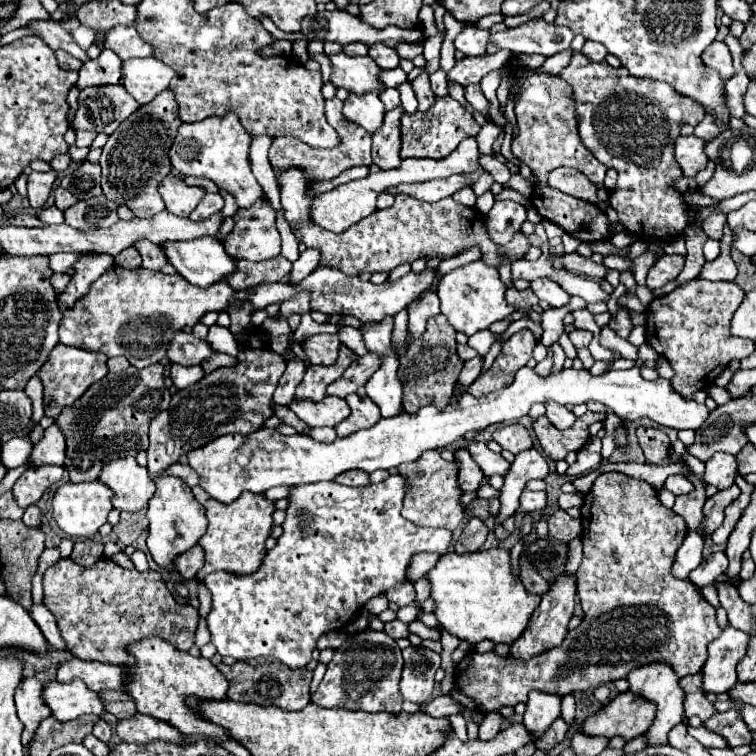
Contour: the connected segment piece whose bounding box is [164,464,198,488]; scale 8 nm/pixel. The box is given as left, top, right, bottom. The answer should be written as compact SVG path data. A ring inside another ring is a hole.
M172 464L164 474L172 474L172 476L182 478L190 488L198 486L198 474L188 464Z

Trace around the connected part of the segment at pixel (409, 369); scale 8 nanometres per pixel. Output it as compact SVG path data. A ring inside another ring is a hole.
M438 314L428 320L426 332L422 338L414 340L408 346L406 356L400 358L400 378L404 384L404 412L414 414L418 408L426 404L434 404L436 408L446 408L450 402L454 384L458 380L458 372L462 370L462 360L456 354L456 340L454 340L454 328L446 324L446 316Z

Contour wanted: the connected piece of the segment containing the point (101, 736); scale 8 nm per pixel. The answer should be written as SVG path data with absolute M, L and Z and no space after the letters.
M102 718L96 722L96 726L94 726L94 732L92 732L98 740L102 740L102 742L108 742L110 740L110 736L112 736L112 730L110 730L110 726L108 726L108 722L104 722Z

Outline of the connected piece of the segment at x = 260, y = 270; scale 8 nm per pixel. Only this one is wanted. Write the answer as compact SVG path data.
M276 256L264 262L238 260L238 270L226 280L232 288L244 290L258 282L280 282L284 276L290 274L290 268L292 268L292 262L288 262L284 256Z

